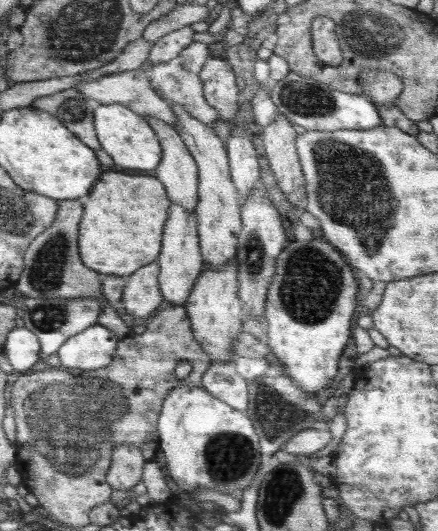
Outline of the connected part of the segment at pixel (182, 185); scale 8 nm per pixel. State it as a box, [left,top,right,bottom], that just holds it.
[144,117,198,212]

